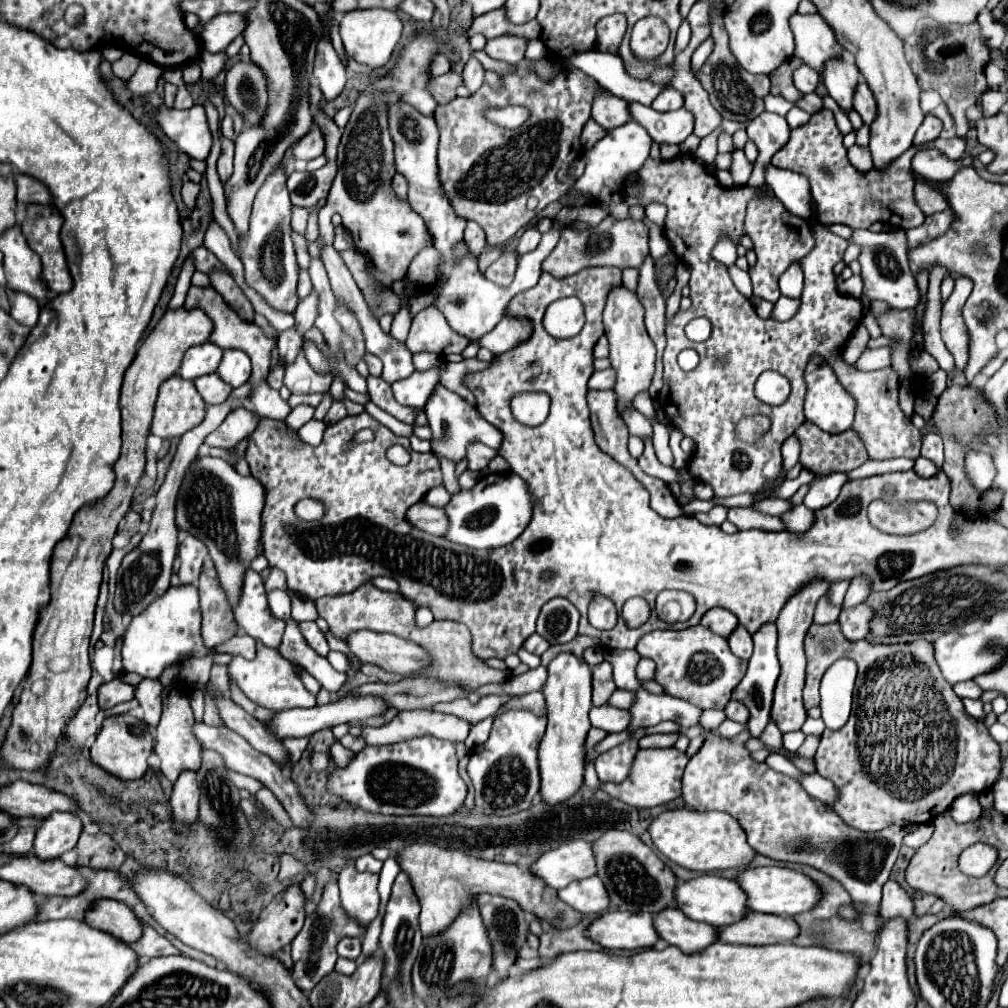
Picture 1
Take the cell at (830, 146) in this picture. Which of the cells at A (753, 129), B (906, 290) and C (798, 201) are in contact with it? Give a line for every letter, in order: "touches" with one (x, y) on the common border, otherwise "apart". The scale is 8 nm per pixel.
A: touches (781, 147)
B: touches (898, 228)
C: touches (805, 178)

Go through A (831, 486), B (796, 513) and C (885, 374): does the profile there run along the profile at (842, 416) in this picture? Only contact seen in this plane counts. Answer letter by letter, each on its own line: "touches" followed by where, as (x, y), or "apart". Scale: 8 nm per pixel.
A: apart
B: apart
C: touches (856, 404)

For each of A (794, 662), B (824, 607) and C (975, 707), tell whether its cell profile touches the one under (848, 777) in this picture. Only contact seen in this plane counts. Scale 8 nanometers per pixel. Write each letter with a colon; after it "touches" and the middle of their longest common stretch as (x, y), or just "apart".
A: touches (805, 668)
B: touches (825, 624)
C: touches (968, 713)

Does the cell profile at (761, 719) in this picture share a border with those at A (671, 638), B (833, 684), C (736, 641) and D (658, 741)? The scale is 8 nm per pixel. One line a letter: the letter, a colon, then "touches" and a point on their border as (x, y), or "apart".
A: touches (740, 680)
B: apart
C: touches (753, 647)
D: apart

